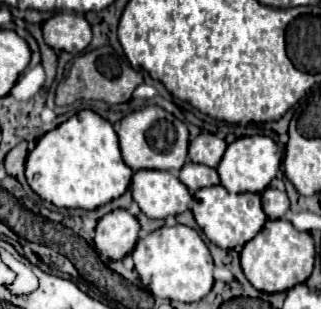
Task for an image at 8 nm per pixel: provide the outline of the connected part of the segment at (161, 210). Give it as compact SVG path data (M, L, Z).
M137 171L131 181L135 203L149 219L165 219L189 209L193 197L171 171Z

